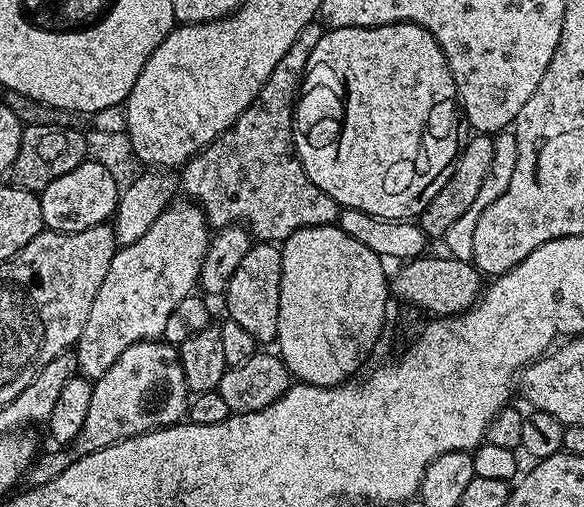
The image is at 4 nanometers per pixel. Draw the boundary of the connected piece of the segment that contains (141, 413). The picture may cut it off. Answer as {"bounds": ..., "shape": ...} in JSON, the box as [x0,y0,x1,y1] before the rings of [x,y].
{"bounds":[26,339,189,487],"shape":[[[153,339],[133,345],[121,353],[121,357],[100,379],[94,380],[89,414],[85,417],[81,433],[69,444],[69,449],[55,449],[59,451],[52,455],[40,454],[27,472],[26,482],[32,487],[45,485],[53,481],[57,473],[65,473],[76,457],[88,455],[91,451],[125,441],[129,437],[171,427],[180,422],[188,411],[189,392],[178,346]]]}

